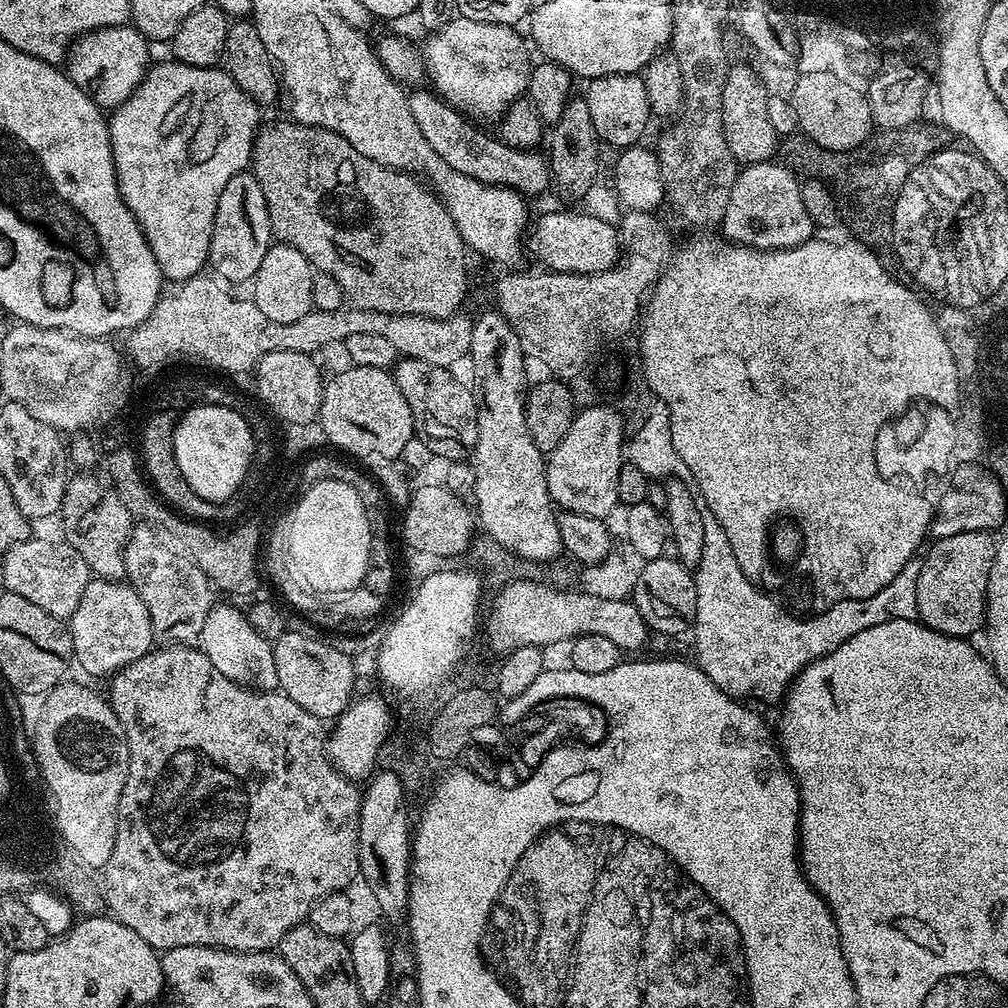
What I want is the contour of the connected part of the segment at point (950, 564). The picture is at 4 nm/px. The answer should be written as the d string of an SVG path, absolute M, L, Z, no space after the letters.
M967 532L966 534L950 534L950 538L942 538L933 543L928 556L923 557L924 565L918 574L918 610L916 615L920 623L935 632L947 636L972 638L976 631L985 627L984 609L988 603L988 575L994 562L996 540L992 532Z

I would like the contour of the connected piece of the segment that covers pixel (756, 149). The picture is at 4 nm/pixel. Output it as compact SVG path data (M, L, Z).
M734 63L727 69L724 84L720 85L720 121L724 127L724 141L737 165L766 164L776 152L776 128L772 125L772 116L768 113L768 92L760 81L760 76L744 64Z

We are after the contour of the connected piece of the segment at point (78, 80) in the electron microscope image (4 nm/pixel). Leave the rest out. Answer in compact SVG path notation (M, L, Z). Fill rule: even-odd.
M119 24L113 28L98 28L73 39L66 57L68 77L97 104L101 110L115 110L144 80L150 67L149 41L137 28Z

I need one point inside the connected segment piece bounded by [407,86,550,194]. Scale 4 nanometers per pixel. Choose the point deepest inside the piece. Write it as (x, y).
(487, 159)

